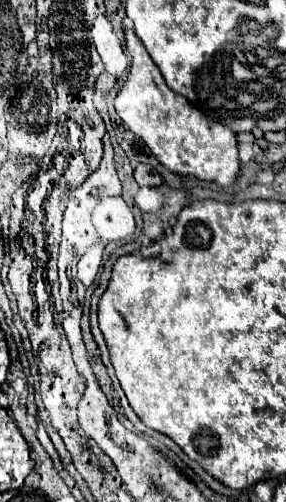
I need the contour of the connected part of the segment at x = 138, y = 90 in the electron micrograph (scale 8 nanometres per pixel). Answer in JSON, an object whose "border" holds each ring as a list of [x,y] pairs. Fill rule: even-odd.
{"border":[[[130,29],[126,31],[126,45],[132,57],[132,67],[128,81],[114,99],[114,109],[120,119],[148,145],[152,155],[176,175],[188,175],[220,187],[232,187],[240,173],[236,135],[224,125],[210,123],[200,109],[186,101],[186,97],[168,89],[160,69]]]}

